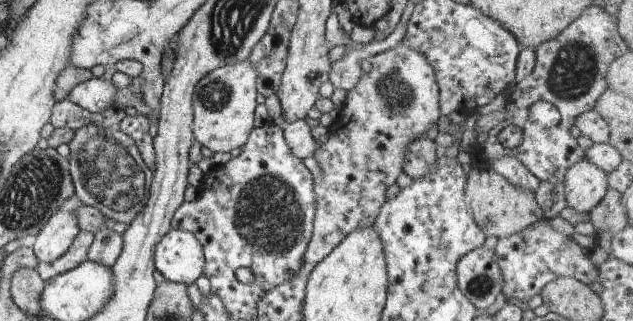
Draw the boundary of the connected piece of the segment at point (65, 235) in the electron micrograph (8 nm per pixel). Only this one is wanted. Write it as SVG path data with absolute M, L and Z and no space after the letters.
M61 208L52 214L52 218L42 226L36 235L33 254L42 264L52 264L62 258L74 243L81 230L78 228L76 212Z

